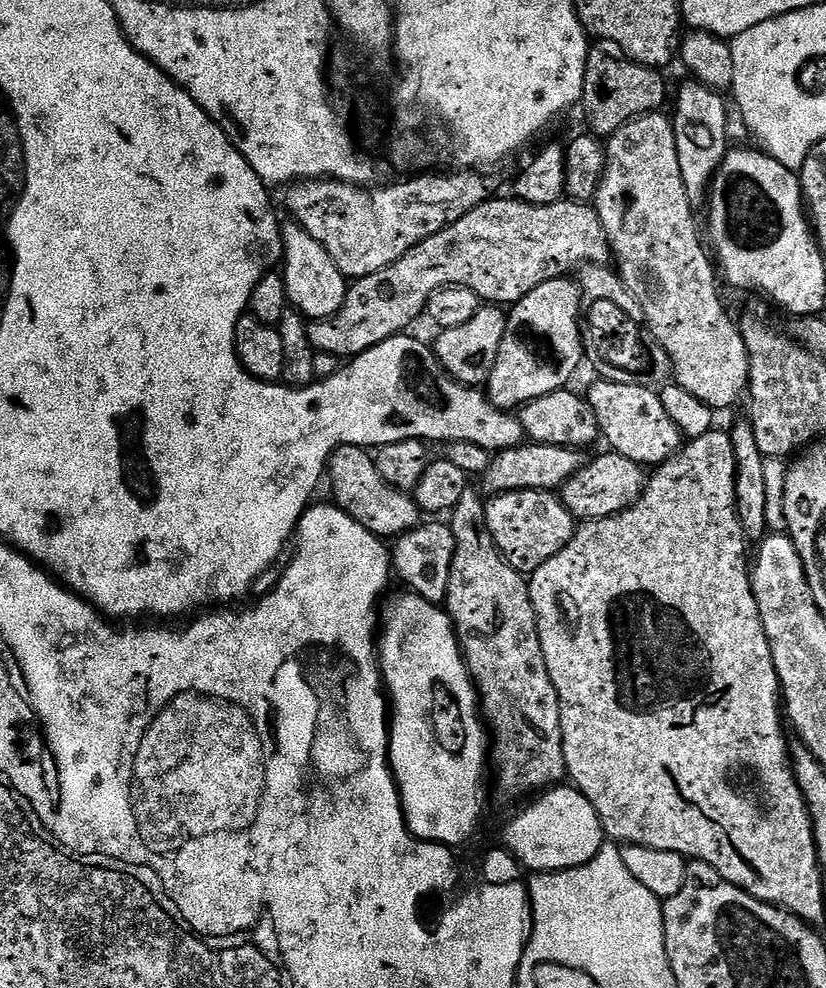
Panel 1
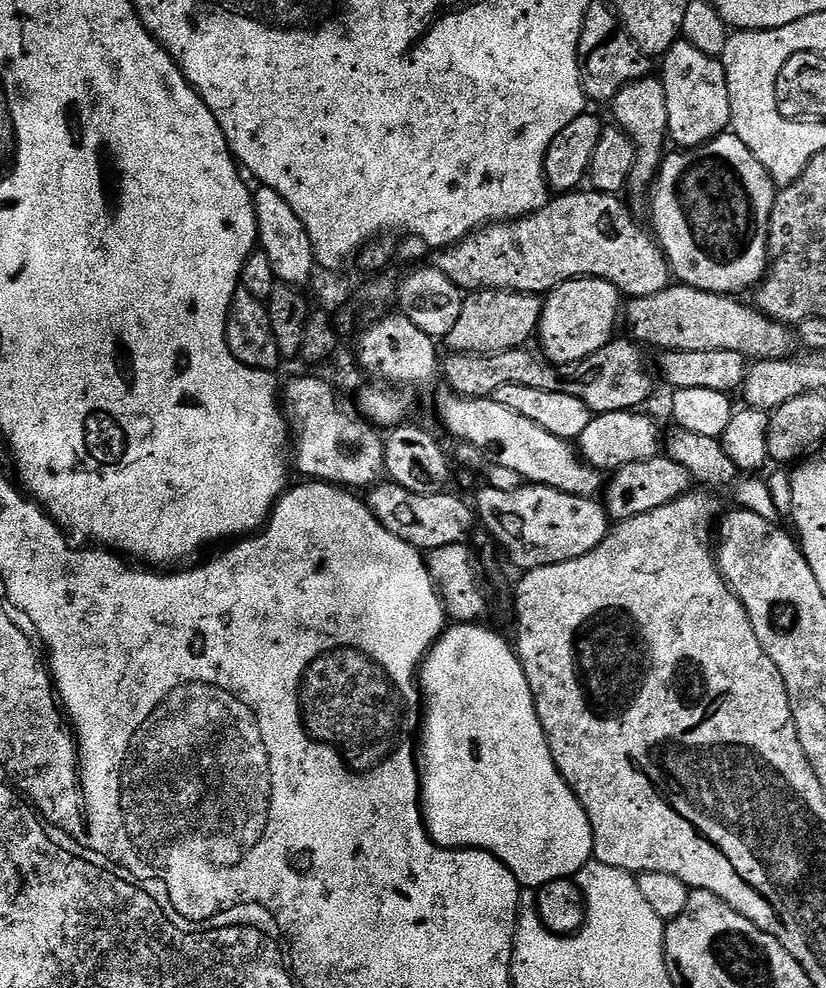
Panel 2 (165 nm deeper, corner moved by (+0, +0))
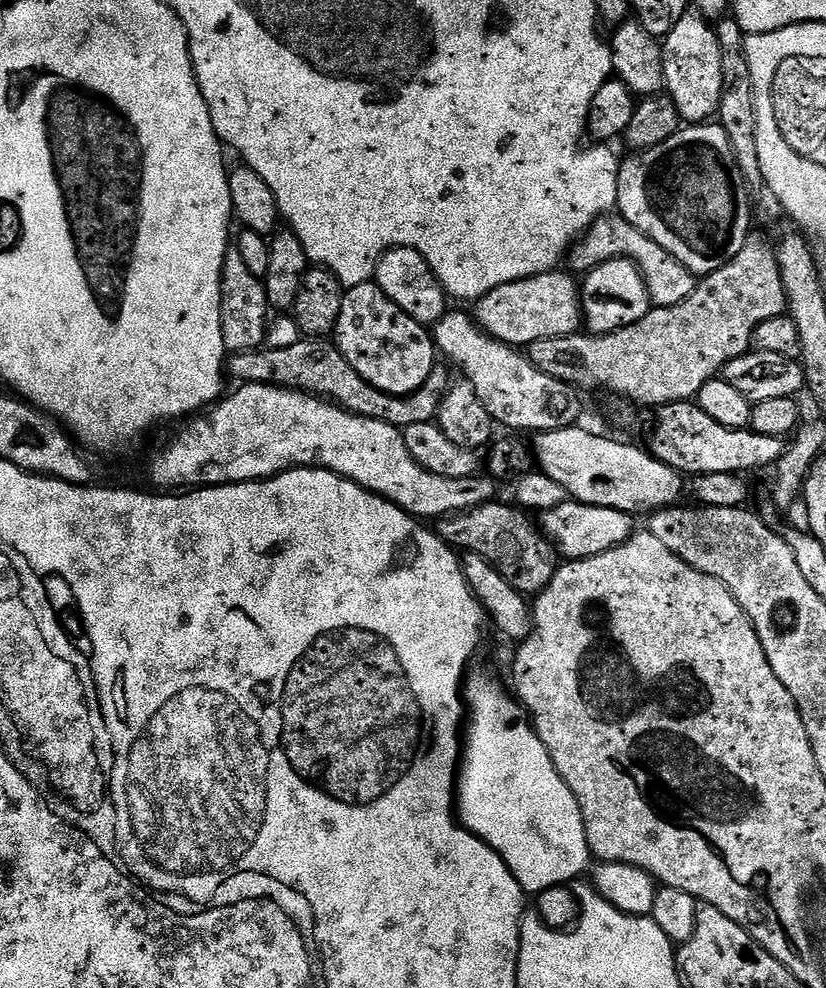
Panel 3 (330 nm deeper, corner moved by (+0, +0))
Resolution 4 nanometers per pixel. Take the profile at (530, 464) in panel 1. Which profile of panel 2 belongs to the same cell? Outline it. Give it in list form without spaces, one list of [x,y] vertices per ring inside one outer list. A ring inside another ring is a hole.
[[[644,410],[597,412],[587,424],[586,430],[582,430],[578,451],[585,464],[602,474],[611,474],[622,466],[630,466],[630,462],[642,462],[661,455],[662,436],[660,440],[659,426]]]

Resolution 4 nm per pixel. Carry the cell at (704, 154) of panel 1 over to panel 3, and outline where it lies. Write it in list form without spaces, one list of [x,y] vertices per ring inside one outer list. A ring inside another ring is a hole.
[[[689,10],[682,18],[678,18],[678,26],[674,26],[674,30],[670,30],[670,34],[663,37],[662,47],[666,94],[674,102],[674,106],[678,106],[681,121],[688,126],[711,121],[720,111],[722,98],[722,54],[715,27],[703,16],[698,15],[695,10]]]

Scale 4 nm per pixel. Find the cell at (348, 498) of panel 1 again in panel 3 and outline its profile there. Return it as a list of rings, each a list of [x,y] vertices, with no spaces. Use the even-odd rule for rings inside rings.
[[[496,503],[480,504],[468,512],[443,517],[439,521],[438,534],[453,550],[473,552],[486,558],[486,562],[490,562],[514,590],[523,592],[525,597],[535,597],[554,578],[558,553],[541,529],[535,523],[532,525],[531,515],[511,503]]]

